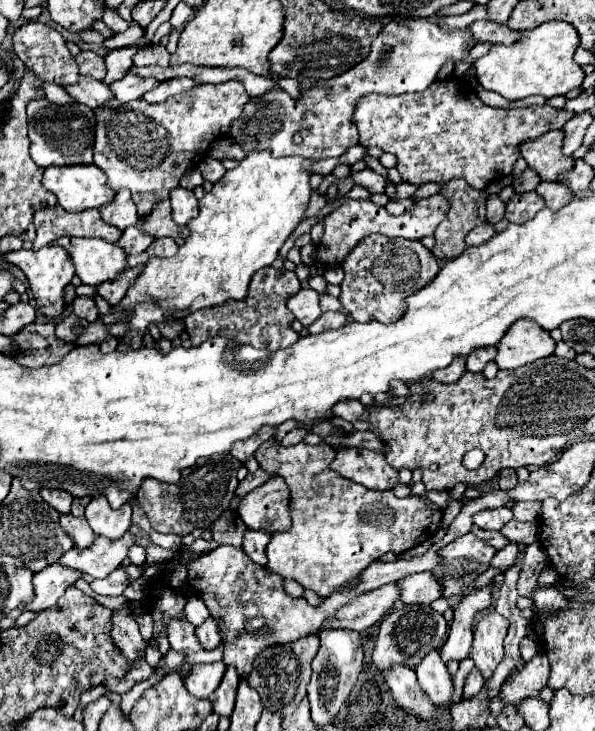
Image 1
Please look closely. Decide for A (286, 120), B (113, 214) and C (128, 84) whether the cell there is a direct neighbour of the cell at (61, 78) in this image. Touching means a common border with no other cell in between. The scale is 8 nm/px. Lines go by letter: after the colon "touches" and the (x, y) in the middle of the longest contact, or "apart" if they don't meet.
A: apart
B: apart
C: apart

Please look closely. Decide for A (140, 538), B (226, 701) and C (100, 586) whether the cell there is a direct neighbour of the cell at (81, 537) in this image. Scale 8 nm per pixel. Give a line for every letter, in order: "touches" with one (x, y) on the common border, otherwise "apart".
A: apart
B: apart
C: apart

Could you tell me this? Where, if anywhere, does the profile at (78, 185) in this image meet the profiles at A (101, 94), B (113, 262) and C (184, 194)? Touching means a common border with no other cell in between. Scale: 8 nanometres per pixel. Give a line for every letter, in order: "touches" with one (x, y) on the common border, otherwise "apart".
A: apart
B: apart
C: apart

